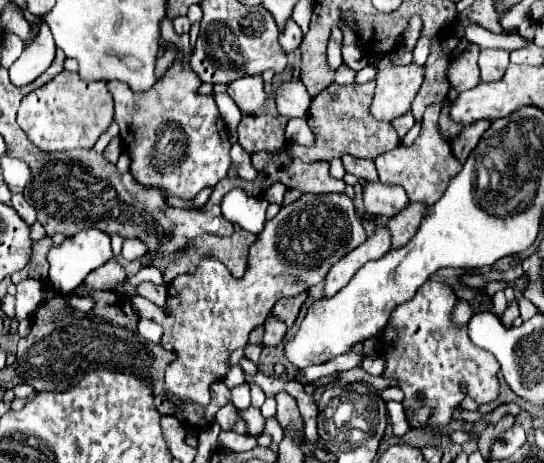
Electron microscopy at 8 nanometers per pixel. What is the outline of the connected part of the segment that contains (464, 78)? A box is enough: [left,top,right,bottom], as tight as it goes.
[450,44,480,93]

